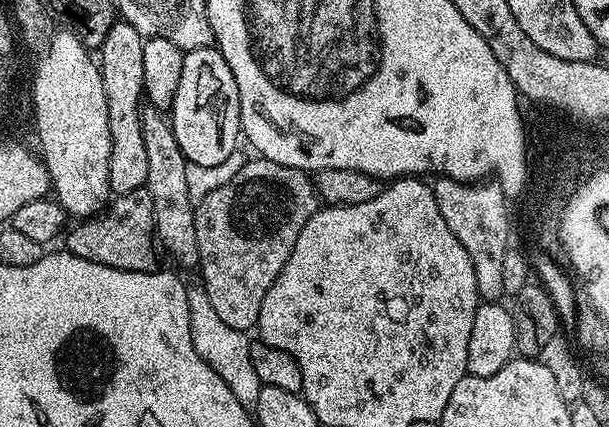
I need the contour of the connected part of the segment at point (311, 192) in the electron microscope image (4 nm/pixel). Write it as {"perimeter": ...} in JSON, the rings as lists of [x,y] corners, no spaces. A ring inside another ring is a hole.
{"perimeter":[[[248,159],[238,175],[230,180],[224,186],[211,190],[204,197],[199,198],[198,204],[195,206],[196,218],[194,219],[194,231],[198,239],[198,255],[200,263],[198,266],[199,280],[202,282],[206,293],[210,297],[210,304],[229,327],[252,331],[257,328],[260,320],[260,312],[262,311],[262,299],[266,299],[266,291],[270,291],[270,287],[278,279],[278,275],[286,267],[286,263],[290,259],[290,251],[294,251],[294,243],[298,243],[298,235],[302,231],[302,227],[306,227],[306,223],[311,219],[318,208],[318,194],[313,178],[309,176],[305,170],[291,169],[285,165],[278,165],[273,161],[263,159]]]}

